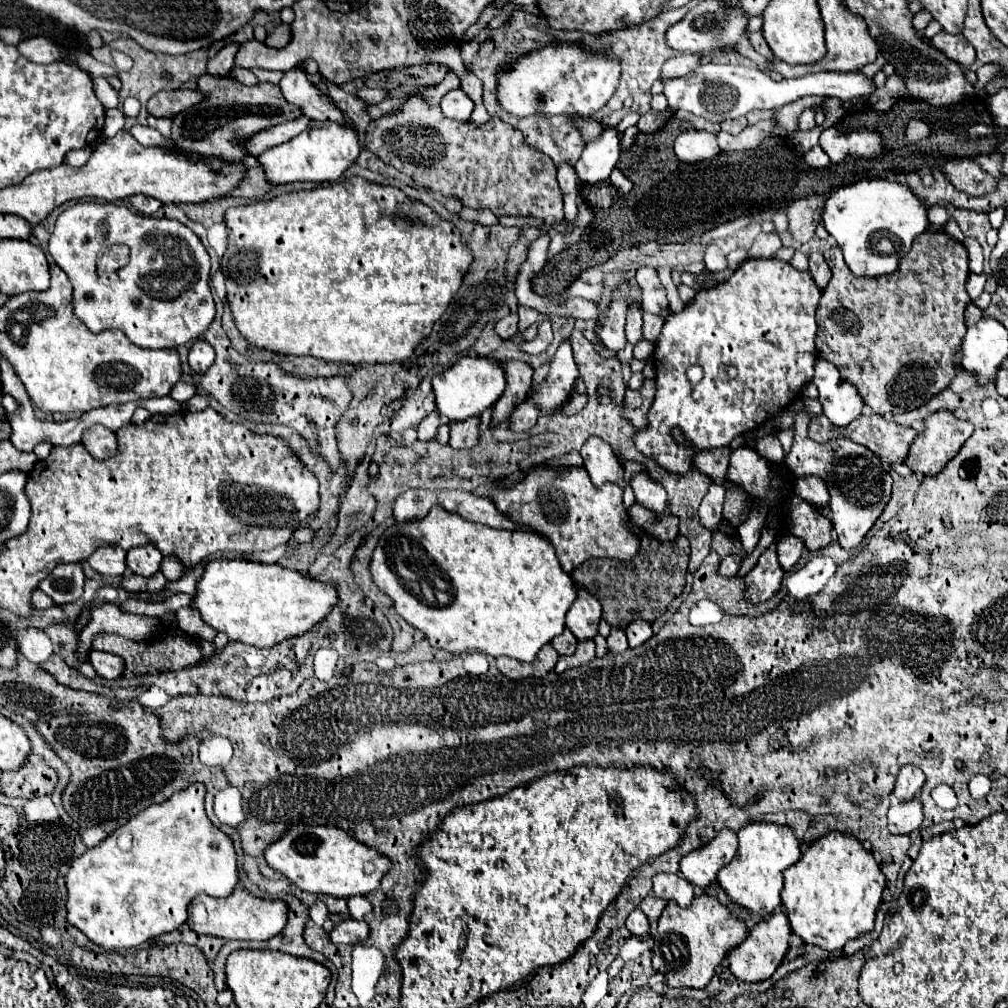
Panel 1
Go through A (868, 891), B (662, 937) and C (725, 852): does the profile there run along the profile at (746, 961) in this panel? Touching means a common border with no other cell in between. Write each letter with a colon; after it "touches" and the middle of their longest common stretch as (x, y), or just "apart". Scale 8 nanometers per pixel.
A: touches (788, 922)
B: touches (734, 947)
C: apart

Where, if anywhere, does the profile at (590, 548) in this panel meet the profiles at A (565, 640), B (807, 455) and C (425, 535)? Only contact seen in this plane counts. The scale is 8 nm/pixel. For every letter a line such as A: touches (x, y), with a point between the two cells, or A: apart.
A: apart
B: apart
C: touches (554, 548)

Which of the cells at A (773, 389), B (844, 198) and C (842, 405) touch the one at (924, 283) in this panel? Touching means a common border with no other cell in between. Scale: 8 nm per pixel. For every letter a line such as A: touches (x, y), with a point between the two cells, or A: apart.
A: touches (816, 324)
B: touches (881, 274)
C: touches (844, 378)

